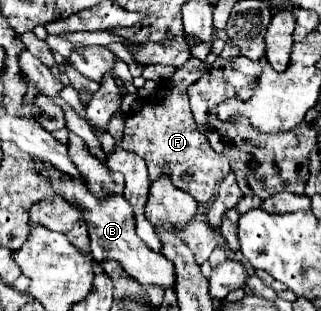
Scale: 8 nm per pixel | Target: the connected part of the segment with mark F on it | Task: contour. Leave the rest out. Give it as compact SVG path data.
M191 56L183 68L177 68L175 76L165 84L165 88L157 96L143 100L141 110L127 116L123 140L121 140L123 150L129 150L145 160L151 180L157 180L163 172L169 172L173 184L177 188L181 188L183 192L189 192L201 204L211 200L217 184L231 172L227 158L223 154L215 152L211 148L207 136L203 132L199 132L199 128L193 120L193 114L189 110L189 96L185 90L189 84L193 84L201 76L209 74L211 68L213 68L213 64Z

